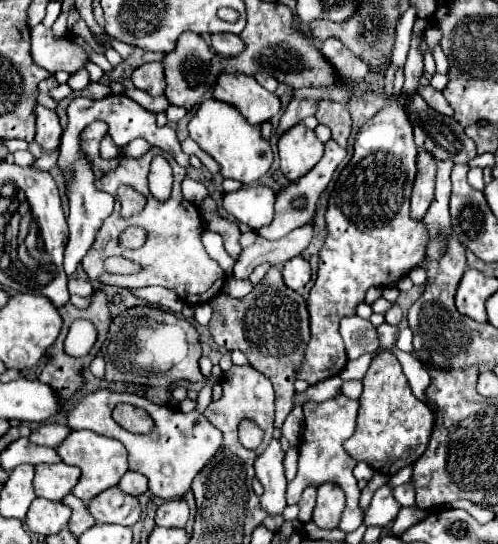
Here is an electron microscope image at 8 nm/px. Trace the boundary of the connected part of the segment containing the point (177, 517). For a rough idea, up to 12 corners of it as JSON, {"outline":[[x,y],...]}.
{"outline":[[171,500],[157,508],[155,522],[183,528],[189,518],[185,500]]}

